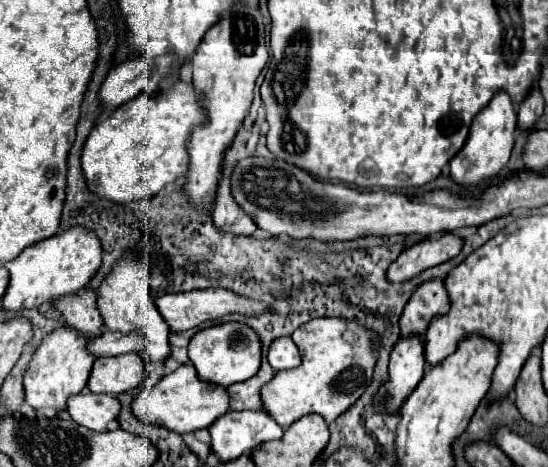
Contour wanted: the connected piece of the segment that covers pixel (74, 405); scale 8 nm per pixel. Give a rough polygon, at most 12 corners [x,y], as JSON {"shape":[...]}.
{"shape":[[87,391],[67,399],[71,419],[107,431],[119,401]]}

